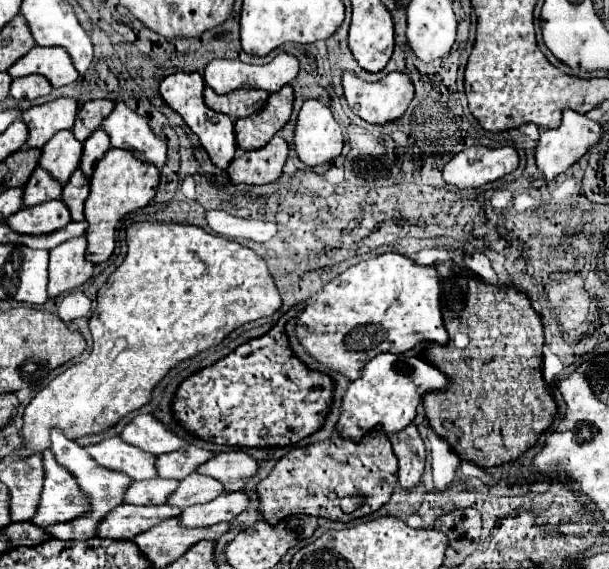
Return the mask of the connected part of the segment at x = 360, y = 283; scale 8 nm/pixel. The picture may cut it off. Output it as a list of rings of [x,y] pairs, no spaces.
[[[397,252],[381,254],[371,260],[359,262],[347,268],[337,278],[333,278],[317,294],[317,298],[301,310],[295,336],[301,342],[301,346],[319,364],[343,374],[349,380],[357,380],[357,372],[361,364],[367,364],[369,360],[373,360],[373,356],[381,352],[401,354],[423,342],[447,344],[449,336],[445,332],[443,318],[441,318],[441,306],[439,306],[439,294],[441,294],[439,280],[441,278],[433,266],[417,266],[413,260]]]

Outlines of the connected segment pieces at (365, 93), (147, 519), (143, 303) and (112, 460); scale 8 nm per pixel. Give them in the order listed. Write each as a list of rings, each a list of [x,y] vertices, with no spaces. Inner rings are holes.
[[[343,72],[343,90],[345,98],[349,102],[349,108],[363,120],[371,124],[385,124],[391,120],[397,120],[403,116],[407,106],[413,100],[413,82],[405,72],[389,72],[383,80],[379,82],[365,82],[355,72]]]
[[[119,504],[107,512],[107,516],[97,526],[99,538],[113,538],[113,540],[127,540],[159,524],[161,520],[177,516],[181,508],[173,508],[167,504],[159,506],[133,506],[133,504]]]
[[[133,222],[127,228],[127,244],[129,244],[127,258],[123,260],[123,264],[109,276],[109,280],[97,292],[97,310],[93,312],[95,316],[89,318],[89,328],[91,328],[91,334],[93,334],[93,350],[89,352],[87,360],[81,360],[81,362],[75,362],[75,364],[67,366],[67,370],[61,372],[59,376],[55,376],[43,390],[39,390],[35,394],[35,398],[29,402],[29,406],[25,408],[25,414],[23,414],[23,422],[25,424],[21,428],[21,434],[23,434],[27,446],[23,450],[23,456],[33,454],[33,452],[43,452],[45,448],[49,448],[49,428],[61,428],[61,432],[65,432],[65,436],[71,436],[71,440],[75,440],[75,438],[79,438],[83,434],[97,434],[97,432],[101,432],[101,430],[117,424],[125,414],[129,414],[133,410],[139,410],[141,406],[145,406],[149,402],[155,384],[177,362],[187,360],[187,358],[195,356],[197,352],[207,350],[211,346],[217,346],[235,328],[239,328],[239,326],[243,326],[247,322],[253,322],[257,318],[271,316],[281,306],[279,290],[277,290],[277,286],[273,282],[273,276],[271,276],[265,260],[261,256],[257,256],[253,250],[241,246],[239,242],[227,240],[227,238],[217,236],[217,234],[209,234],[201,226],[191,226],[191,224],[165,224],[165,222]]]
[[[105,438],[99,444],[83,446],[93,460],[109,470],[117,470],[127,474],[131,480],[147,480],[155,478],[155,456],[149,456],[149,452],[141,452],[139,448],[133,448],[131,444],[125,444],[123,440]]]

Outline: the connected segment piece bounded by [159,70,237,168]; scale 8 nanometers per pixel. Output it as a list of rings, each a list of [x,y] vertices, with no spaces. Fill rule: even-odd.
[[[175,72],[175,74],[169,74],[163,82],[161,82],[161,96],[163,100],[173,108],[177,110],[185,124],[199,136],[201,140],[201,146],[207,150],[209,158],[213,160],[215,166],[219,168],[227,168],[231,164],[231,160],[235,158],[235,152],[237,152],[237,142],[235,142],[235,130],[233,130],[233,122],[229,116],[221,114],[221,112],[215,112],[211,108],[207,108],[205,100],[203,100],[203,88],[205,88],[205,80],[199,72]]]

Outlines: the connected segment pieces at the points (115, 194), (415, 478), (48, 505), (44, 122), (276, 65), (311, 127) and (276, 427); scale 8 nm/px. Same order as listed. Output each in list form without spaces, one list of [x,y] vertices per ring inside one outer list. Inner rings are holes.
[[[111,148],[101,158],[95,168],[95,174],[91,176],[91,192],[85,202],[85,220],[89,222],[89,228],[85,232],[85,238],[89,242],[87,260],[91,260],[93,264],[109,260],[115,250],[115,226],[127,212],[143,208],[155,196],[157,186],[159,170],[155,168],[155,164],[135,158],[133,152]]]
[[[413,424],[403,428],[397,434],[389,434],[393,452],[399,460],[399,486],[415,488],[421,480],[425,468],[425,446]]]
[[[49,450],[43,452],[43,468],[45,468],[45,484],[39,498],[39,506],[31,522],[35,526],[49,526],[65,520],[73,520],[73,516],[81,516],[81,508],[85,508],[85,496],[77,488],[77,482],[59,468]]]
[[[67,96],[25,110],[23,122],[29,128],[27,146],[41,148],[55,132],[73,128],[75,116],[77,116],[77,100]]]
[[[281,52],[269,64],[251,64],[251,88],[261,88],[267,92],[281,90],[299,72],[299,60],[293,54]]]
[[[309,98],[297,116],[295,150],[303,164],[317,166],[337,158],[343,150],[343,132],[323,102]]]
[[[277,324],[267,334],[241,344],[229,356],[181,380],[173,398],[173,416],[187,432],[205,442],[245,446],[245,448],[289,446],[297,444],[299,440],[311,436],[315,430],[321,428],[331,398],[333,398],[331,378],[315,370],[309,370],[301,360],[297,360],[287,346],[283,324]]]

